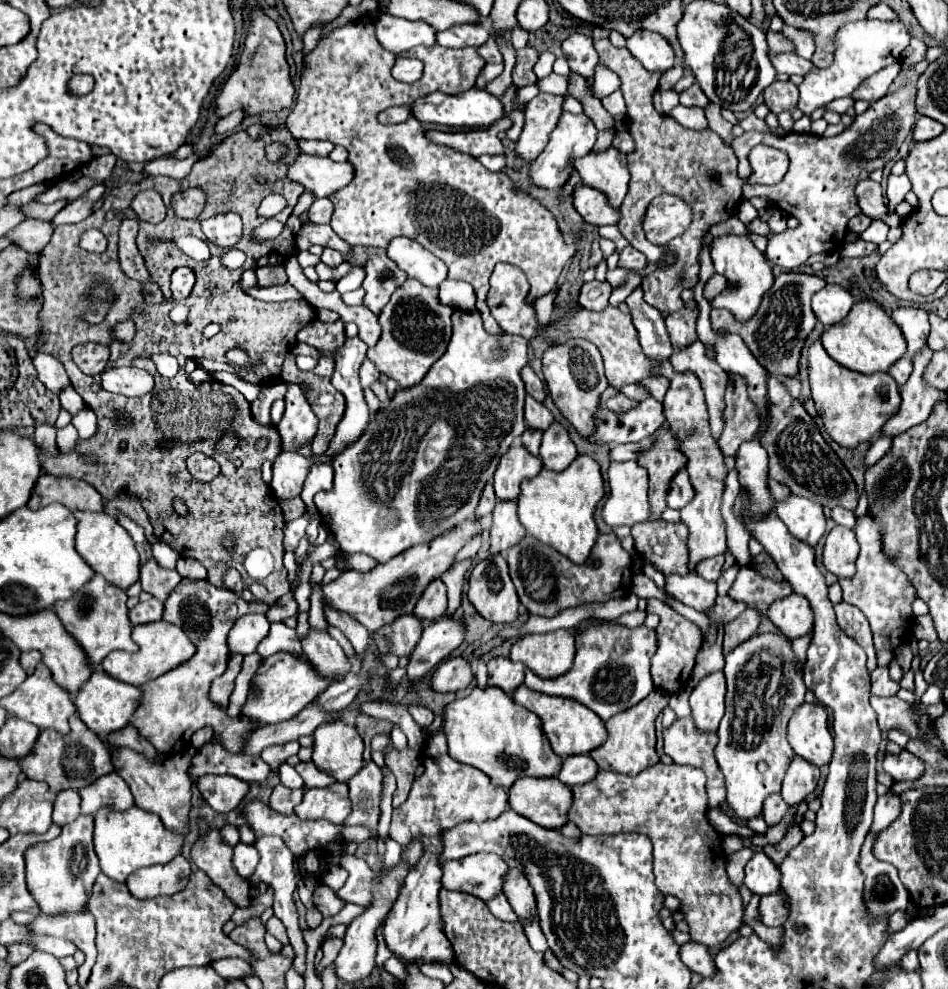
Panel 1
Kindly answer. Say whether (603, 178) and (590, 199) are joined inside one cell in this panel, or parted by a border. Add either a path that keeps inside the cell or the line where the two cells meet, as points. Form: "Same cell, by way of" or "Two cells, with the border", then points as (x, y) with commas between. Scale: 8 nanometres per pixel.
Two cells, with the border (582, 185), (589, 186), (590, 188), (599, 190), (599, 193), (602, 193), (607, 198), (608, 204), (615, 211), (619, 211)

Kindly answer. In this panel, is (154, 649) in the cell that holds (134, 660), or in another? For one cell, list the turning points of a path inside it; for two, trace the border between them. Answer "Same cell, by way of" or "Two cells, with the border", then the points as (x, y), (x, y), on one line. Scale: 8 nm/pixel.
Same cell, by way of (145, 656)

